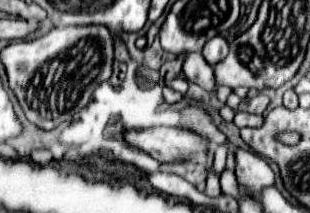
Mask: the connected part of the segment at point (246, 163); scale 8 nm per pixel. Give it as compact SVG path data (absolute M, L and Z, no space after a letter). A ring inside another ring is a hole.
M235 148L235 176L251 194L259 194L263 188L275 184L269 164L251 150Z

